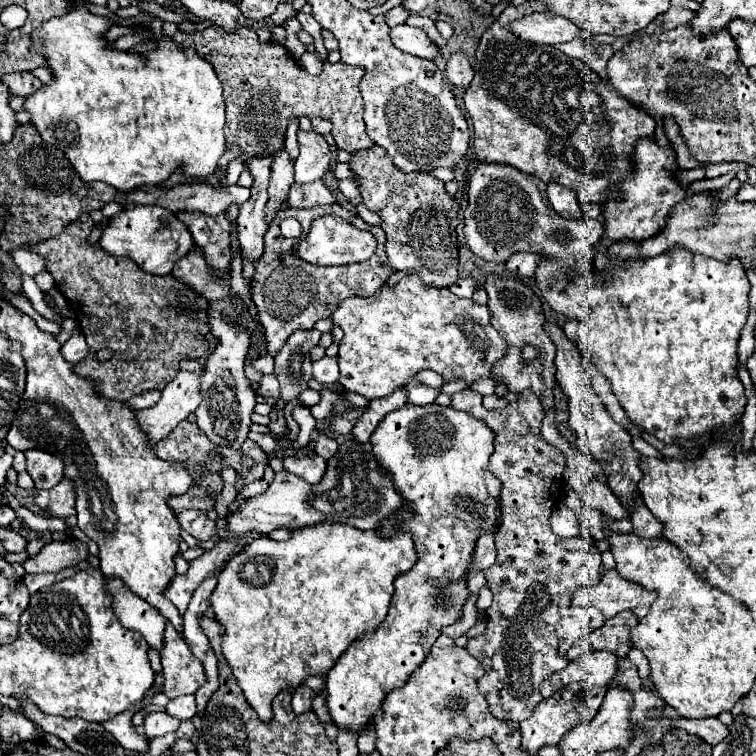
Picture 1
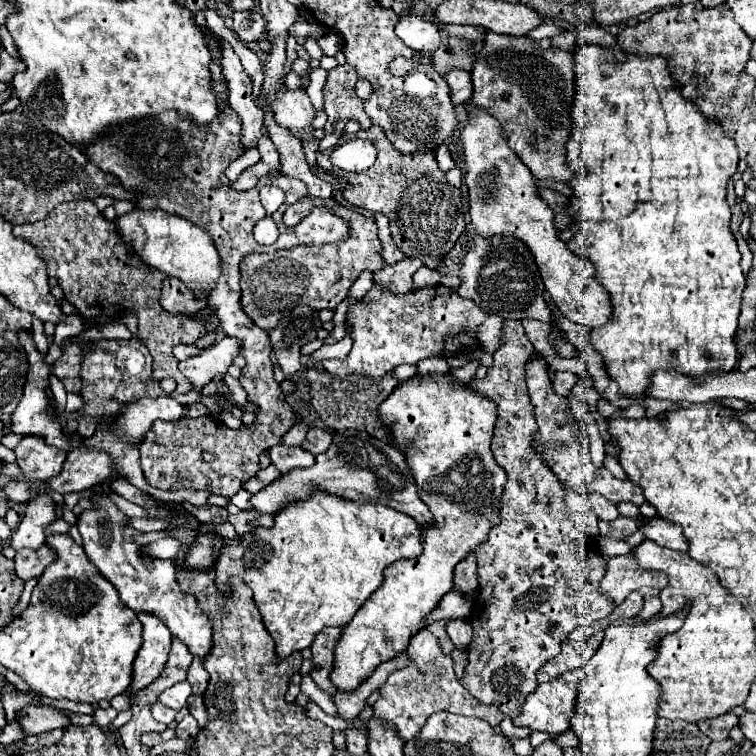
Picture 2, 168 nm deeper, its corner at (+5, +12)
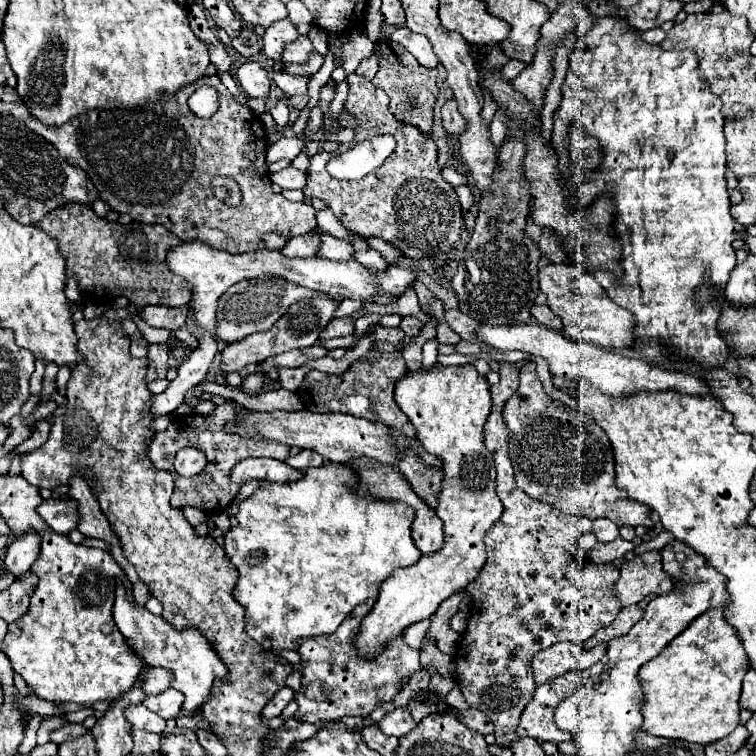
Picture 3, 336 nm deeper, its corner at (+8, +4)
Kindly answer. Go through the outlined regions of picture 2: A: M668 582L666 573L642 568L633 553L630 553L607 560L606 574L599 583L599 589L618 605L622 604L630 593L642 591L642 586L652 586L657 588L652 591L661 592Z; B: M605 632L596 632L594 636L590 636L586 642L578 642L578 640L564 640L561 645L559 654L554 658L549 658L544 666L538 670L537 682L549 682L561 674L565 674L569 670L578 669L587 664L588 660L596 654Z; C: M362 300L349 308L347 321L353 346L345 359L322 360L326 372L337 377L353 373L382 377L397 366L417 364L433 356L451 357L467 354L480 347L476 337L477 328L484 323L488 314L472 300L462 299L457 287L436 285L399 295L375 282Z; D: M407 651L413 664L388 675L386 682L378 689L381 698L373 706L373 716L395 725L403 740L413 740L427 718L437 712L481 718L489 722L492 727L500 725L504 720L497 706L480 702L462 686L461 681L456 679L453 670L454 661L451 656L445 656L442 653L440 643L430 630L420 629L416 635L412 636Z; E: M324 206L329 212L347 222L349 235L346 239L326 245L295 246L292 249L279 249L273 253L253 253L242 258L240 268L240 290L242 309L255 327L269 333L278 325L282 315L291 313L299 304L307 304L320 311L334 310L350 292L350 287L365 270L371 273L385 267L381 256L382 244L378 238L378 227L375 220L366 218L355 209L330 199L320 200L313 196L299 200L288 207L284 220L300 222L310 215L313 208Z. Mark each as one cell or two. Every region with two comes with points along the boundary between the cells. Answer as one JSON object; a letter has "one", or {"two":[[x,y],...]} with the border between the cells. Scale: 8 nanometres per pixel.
{"A":"one","B":"one","C":"one","D":"one","E":"one"}

